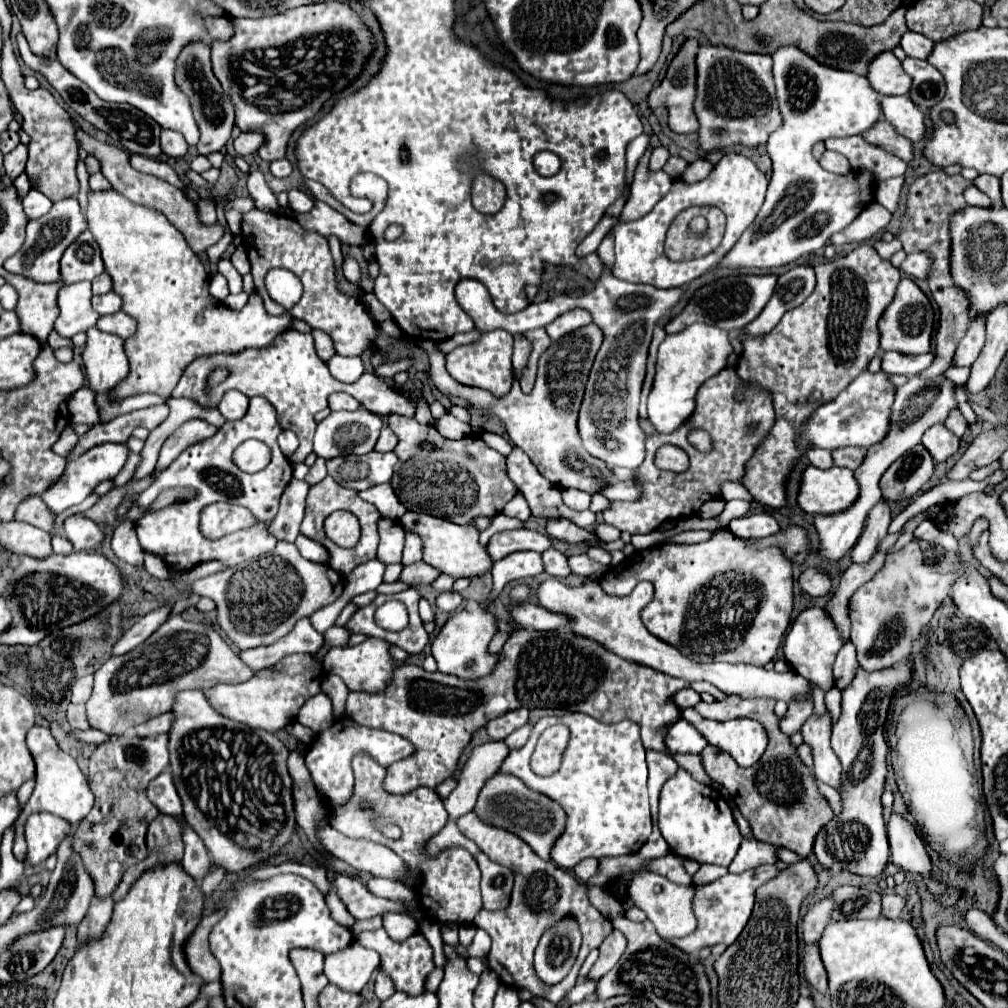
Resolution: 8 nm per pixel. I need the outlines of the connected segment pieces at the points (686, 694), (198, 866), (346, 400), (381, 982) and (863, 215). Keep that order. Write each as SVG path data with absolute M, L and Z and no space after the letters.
M686 686L686 688L682 688L680 692L676 692L672 698L670 698L670 702L674 702L678 708L692 708L692 706L696 706L698 702L700 702L700 694L698 692L694 692L690 686Z
M192 828L184 830L184 844L186 844L186 850L184 850L182 868L186 874L190 874L200 884L204 874L210 868L210 854L206 852L202 838L198 838L198 834Z
M330 394L328 408L330 410L358 410L360 402L356 398L352 398L350 394Z
M378 972L378 976L376 976L376 996L378 996L380 1000L386 1000L386 998L390 998L394 992L396 992L396 990L394 990L390 978L388 978L386 974Z
M870 204L866 206L850 224L850 228L844 228L842 232L834 234L830 238L832 244L846 244L846 242L862 242L884 230L890 222L890 212L882 208L880 204Z

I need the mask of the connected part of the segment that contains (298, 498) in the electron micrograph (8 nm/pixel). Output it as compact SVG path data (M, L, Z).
M292 478L290 484L286 486L280 498L278 516L272 520L272 526L270 526L270 532L278 540L294 542L296 536L300 534L300 522L304 518L304 504L306 504L308 488L310 486L304 480L296 480L296 478Z

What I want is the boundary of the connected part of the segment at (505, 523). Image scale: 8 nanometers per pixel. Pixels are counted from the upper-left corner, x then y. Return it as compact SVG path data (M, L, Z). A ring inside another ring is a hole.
M496 514L496 516L492 518L490 526L488 526L486 530L482 530L482 532L480 532L480 542L482 542L482 544L486 544L486 542L490 540L490 536L492 536L492 534L502 532L502 530L508 530L508 528L520 528L520 526L524 526L520 520L510 518L510 516L504 516L504 514Z

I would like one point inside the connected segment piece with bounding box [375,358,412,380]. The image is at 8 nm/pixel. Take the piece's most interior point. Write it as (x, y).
(387, 371)

